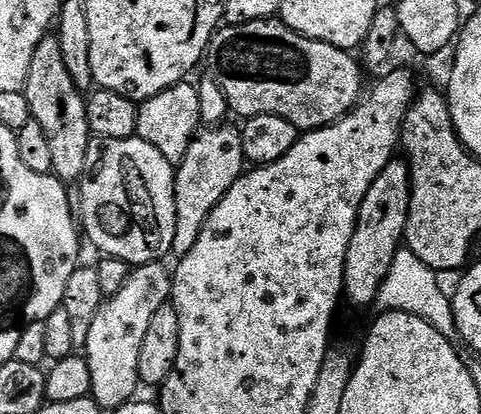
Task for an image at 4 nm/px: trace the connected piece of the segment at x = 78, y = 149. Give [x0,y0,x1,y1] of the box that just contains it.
[25,35,93,183]

